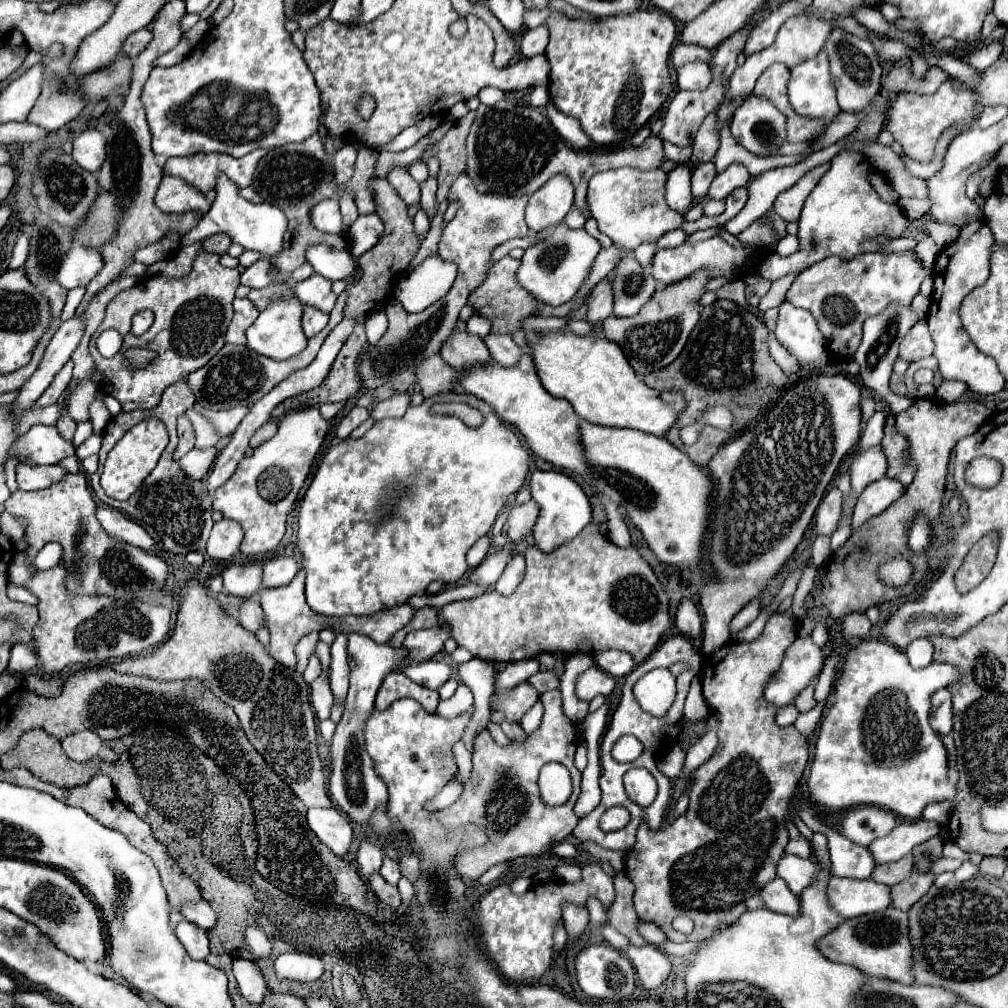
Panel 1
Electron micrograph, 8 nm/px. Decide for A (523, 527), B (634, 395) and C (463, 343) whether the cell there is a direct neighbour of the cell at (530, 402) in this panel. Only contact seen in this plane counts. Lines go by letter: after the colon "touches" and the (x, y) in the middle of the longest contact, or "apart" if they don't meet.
A: apart
B: touches (549, 391)
C: touches (476, 365)

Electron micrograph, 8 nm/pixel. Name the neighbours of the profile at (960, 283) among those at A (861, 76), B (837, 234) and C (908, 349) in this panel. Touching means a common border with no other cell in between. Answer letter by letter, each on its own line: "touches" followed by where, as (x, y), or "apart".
A: apart
B: touches (953, 241)
C: touches (930, 336)

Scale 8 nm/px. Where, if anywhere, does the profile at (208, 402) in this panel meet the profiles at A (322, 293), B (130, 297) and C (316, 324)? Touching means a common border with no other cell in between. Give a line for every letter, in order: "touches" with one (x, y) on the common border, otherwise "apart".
A: touches (334, 305)
B: touches (207, 361)
C: touches (323, 329)

